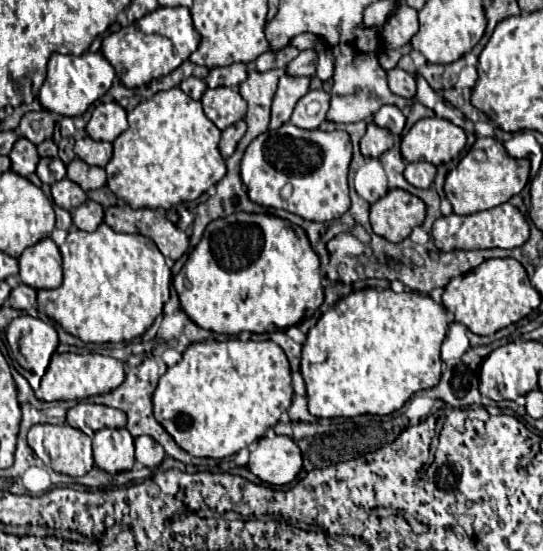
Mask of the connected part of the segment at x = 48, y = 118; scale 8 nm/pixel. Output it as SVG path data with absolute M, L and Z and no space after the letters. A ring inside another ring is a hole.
M38 111L38 113L26 113L20 123L20 135L26 137L30 143L40 145L44 139L52 137L54 131L54 119L50 111Z

